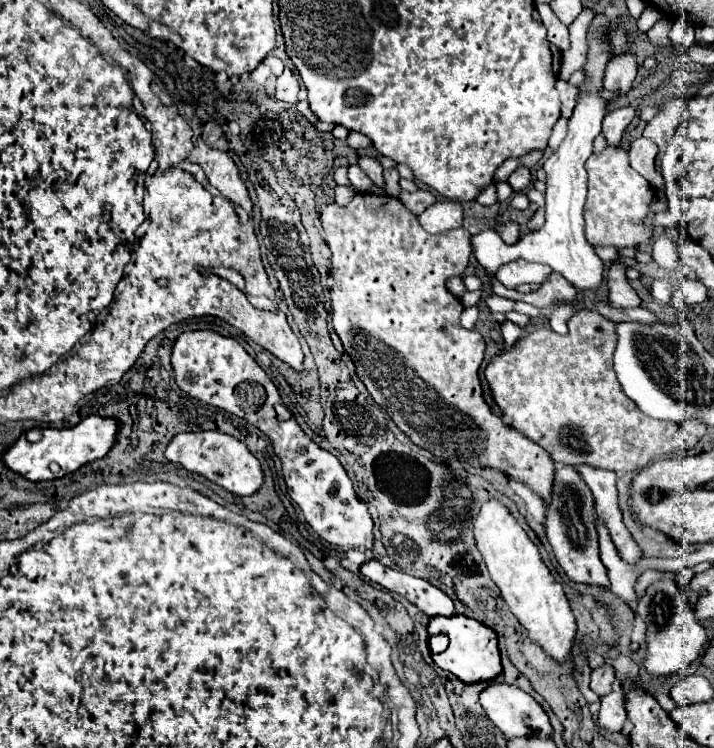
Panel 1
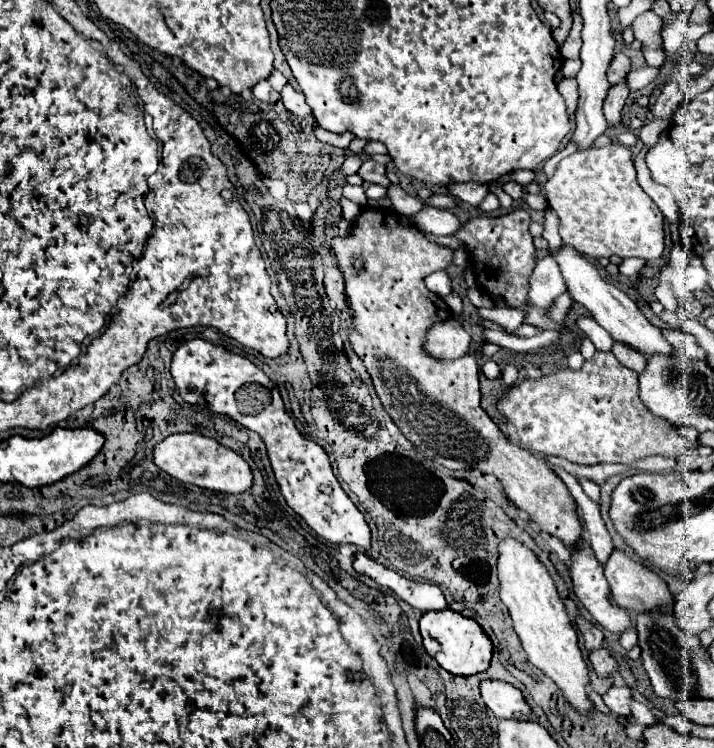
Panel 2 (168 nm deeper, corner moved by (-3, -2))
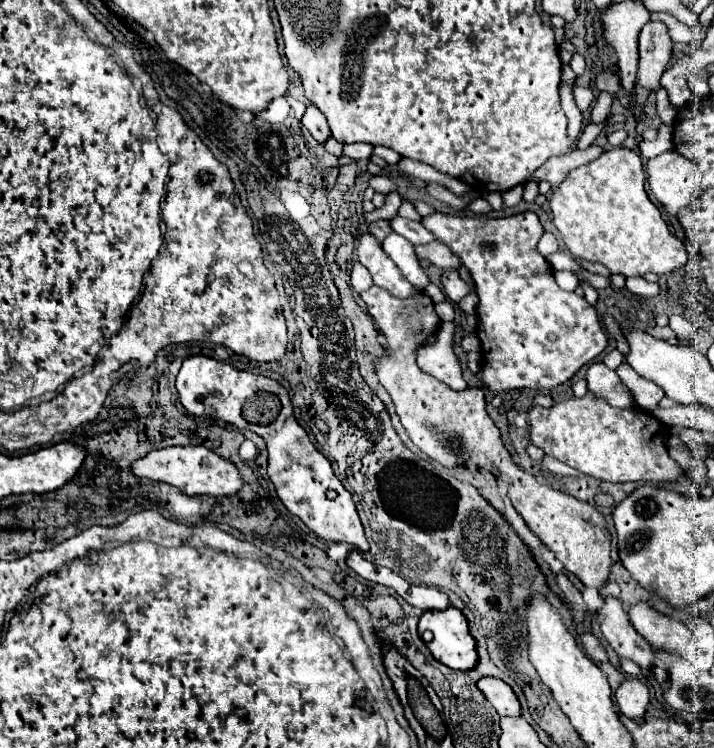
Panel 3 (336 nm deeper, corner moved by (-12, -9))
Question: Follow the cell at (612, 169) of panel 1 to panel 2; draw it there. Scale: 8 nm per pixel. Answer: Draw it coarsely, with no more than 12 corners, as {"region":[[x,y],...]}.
{"region":[[619,142],[545,182],[563,244],[589,258],[665,250],[663,214]]}

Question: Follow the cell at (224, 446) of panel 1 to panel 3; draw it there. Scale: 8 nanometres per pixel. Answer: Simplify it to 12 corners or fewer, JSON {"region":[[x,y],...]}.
{"region":[[204,445],[150,451],[138,477],[186,495],[242,491],[238,467]]}

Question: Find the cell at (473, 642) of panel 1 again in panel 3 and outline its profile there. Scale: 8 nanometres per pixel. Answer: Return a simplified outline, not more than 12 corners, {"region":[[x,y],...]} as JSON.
{"region":[[458,609],[428,611],[420,633],[442,665],[478,665],[476,639]]}

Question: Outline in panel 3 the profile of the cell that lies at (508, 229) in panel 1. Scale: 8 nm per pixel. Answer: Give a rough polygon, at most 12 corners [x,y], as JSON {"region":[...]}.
{"region":[[534,211],[432,213],[472,273],[478,377],[554,389],[606,349],[562,291]]}

